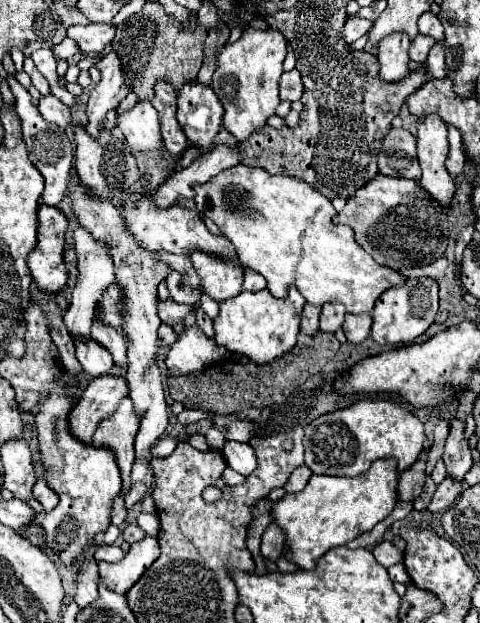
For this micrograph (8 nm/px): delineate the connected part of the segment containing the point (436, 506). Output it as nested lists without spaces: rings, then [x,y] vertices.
[[[446,477],[446,479],[438,485],[438,489],[436,489],[436,493],[434,493],[434,497],[432,497],[430,505],[428,505],[428,511],[430,511],[430,513],[446,511],[446,509],[456,501],[456,497],[460,495],[462,487],[464,487],[462,483],[454,483],[452,479]]]

